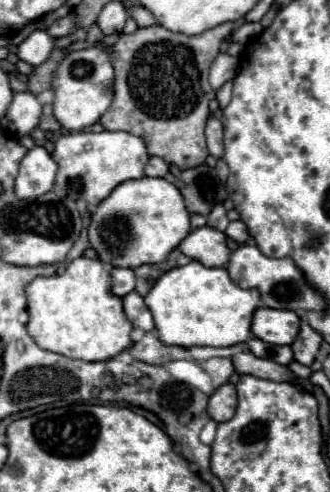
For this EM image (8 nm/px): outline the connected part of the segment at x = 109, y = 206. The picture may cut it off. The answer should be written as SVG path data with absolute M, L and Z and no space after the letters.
M165 179L125 181L91 215L89 241L103 263L135 269L145 263L161 263L191 233L189 213L179 189Z

